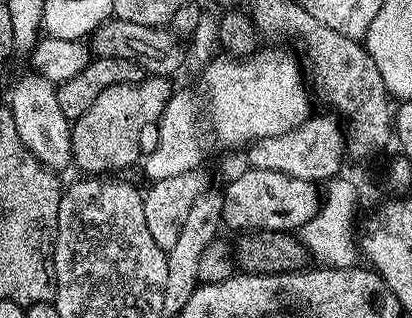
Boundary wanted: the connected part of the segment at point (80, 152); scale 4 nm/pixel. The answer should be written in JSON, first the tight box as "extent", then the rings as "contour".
{"extent":[71,76,171,176],"contour":[[[156,76],[142,77],[140,82],[128,82],[127,84],[115,84],[115,88],[107,88],[101,93],[94,102],[91,103],[91,108],[87,108],[87,112],[83,112],[83,116],[79,116],[72,123],[71,129],[71,148],[73,149],[74,167],[85,170],[89,176],[105,176],[108,175],[108,170],[123,170],[131,165],[137,157],[140,159],[141,154],[141,133],[145,129],[152,127],[154,124],[161,121],[161,114],[165,111],[165,106],[169,103],[171,97],[171,84],[169,78],[158,78]]]}

